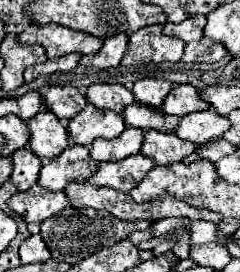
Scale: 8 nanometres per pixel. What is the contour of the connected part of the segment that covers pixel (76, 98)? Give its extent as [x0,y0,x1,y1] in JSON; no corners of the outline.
[39,86,87,120]

